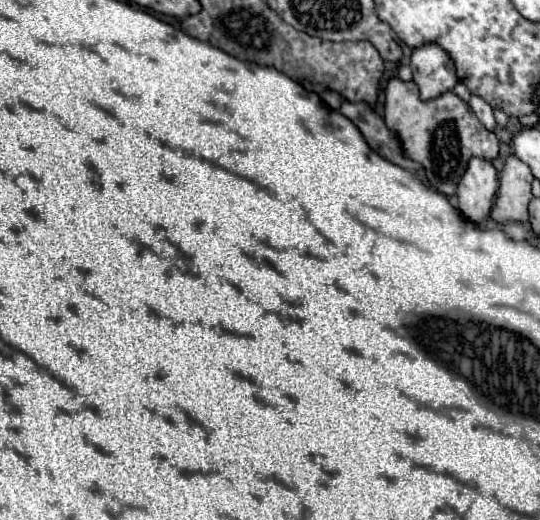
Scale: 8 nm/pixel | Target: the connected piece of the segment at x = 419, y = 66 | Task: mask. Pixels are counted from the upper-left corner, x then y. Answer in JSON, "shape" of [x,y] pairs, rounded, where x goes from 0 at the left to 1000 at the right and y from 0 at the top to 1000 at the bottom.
{"shape":[[[787,85],[765,96],[761,138],[765,158],[776,165],[783,196],[813,188],[813,181],[839,173],[850,158],[839,115],[809,85]]]}

